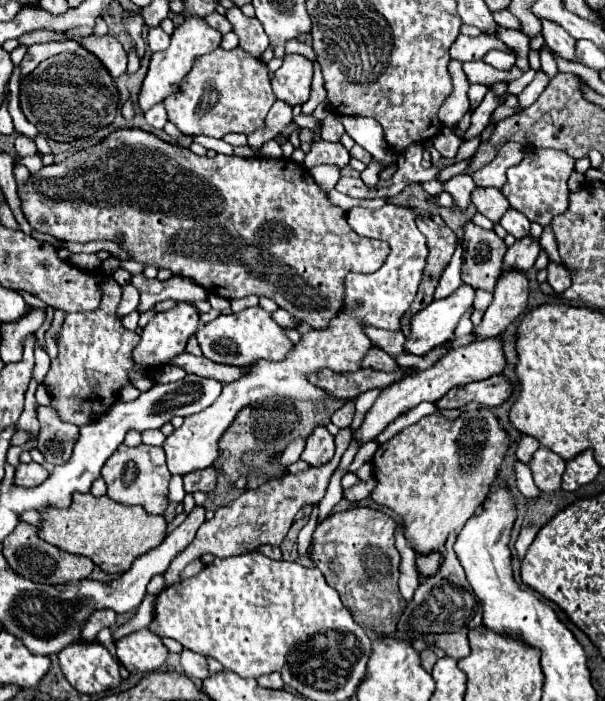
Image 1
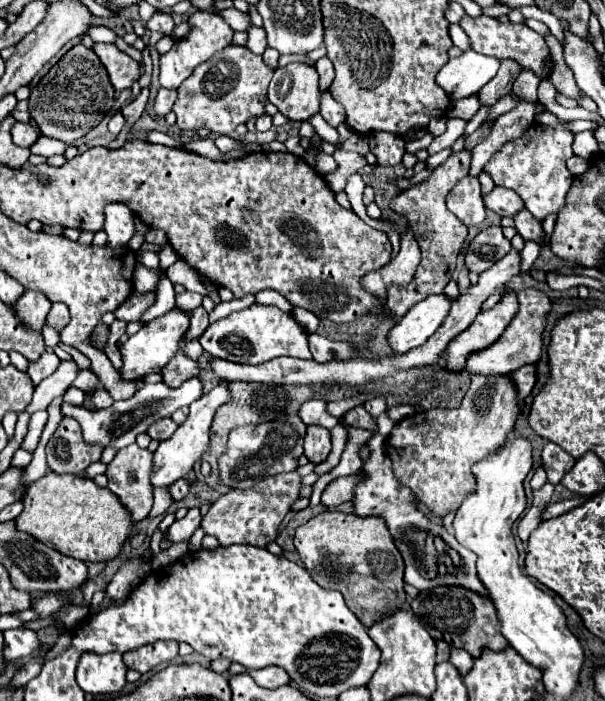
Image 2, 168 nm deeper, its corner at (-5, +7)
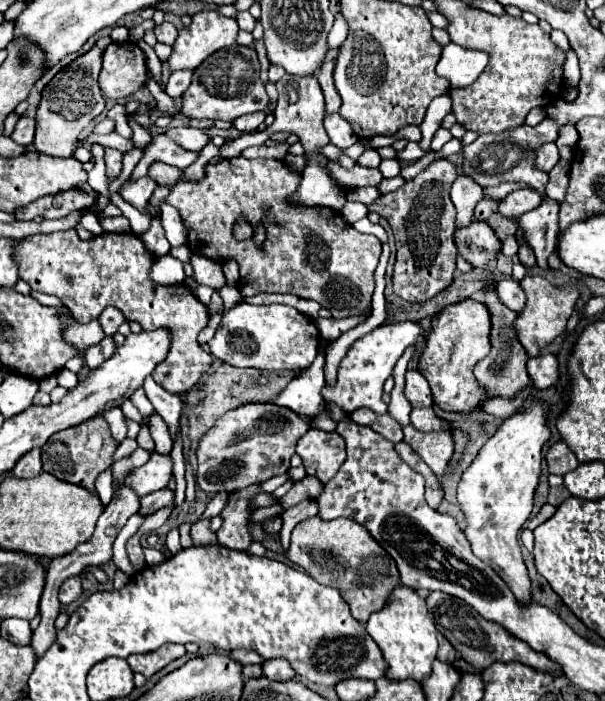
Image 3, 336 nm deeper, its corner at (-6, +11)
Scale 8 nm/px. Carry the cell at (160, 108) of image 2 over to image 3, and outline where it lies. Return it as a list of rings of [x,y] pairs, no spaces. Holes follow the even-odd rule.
[[[190,69],[174,71],[174,73],[170,75],[168,85],[164,87],[164,91],[166,91],[172,99],[182,97],[182,95],[184,95],[184,91],[188,89],[188,85],[190,85],[190,79],[192,79],[192,71],[190,71]]]

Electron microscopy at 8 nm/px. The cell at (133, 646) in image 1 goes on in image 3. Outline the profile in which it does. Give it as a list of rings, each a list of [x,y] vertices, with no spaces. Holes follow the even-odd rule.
[[[162,645],[156,653],[144,653],[144,655],[132,655],[128,657],[128,665],[134,673],[142,673],[144,677],[152,677],[162,667],[166,667],[170,661],[184,657],[186,649],[184,645]]]

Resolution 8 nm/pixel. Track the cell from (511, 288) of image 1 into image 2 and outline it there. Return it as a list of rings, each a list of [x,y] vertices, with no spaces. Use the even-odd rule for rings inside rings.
[[[505,289],[499,303],[493,309],[479,313],[475,321],[449,343],[447,351],[443,353],[443,359],[447,361],[447,369],[453,371],[463,369],[465,357],[471,351],[481,351],[489,347],[493,341],[497,341],[497,337],[505,331],[505,327],[515,317],[517,309],[519,309],[517,291]]]

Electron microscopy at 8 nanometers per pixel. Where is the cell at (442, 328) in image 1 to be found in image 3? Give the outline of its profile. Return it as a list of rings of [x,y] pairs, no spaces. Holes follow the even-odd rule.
[[[400,321],[400,323],[390,323],[374,329],[372,333],[356,339],[352,347],[348,349],[346,357],[338,365],[336,373],[336,383],[334,385],[324,385],[322,397],[326,403],[334,403],[340,407],[344,413],[352,413],[354,409],[368,407],[374,413],[386,413],[388,405],[382,401],[382,387],[384,381],[392,375],[392,369],[396,361],[402,357],[404,349],[414,345],[418,335],[422,335],[422,327],[414,321]]]

